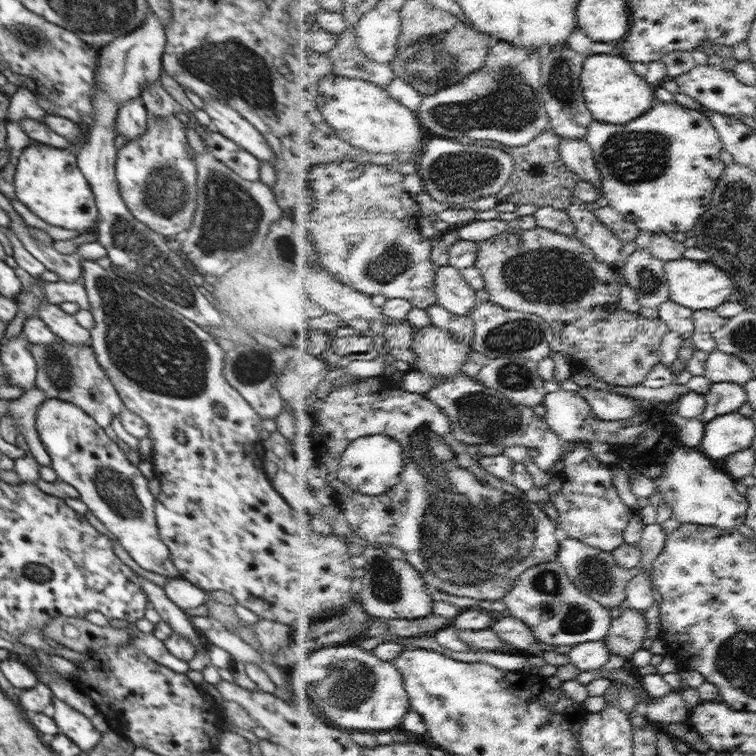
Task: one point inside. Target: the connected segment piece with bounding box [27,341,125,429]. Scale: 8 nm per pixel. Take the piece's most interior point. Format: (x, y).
(71, 373)

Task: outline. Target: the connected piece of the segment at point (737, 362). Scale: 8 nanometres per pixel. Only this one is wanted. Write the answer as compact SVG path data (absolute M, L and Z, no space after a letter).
M717 350L712 352L708 359L707 373L710 380L718 382L737 382L746 384L755 377L751 369L739 356Z

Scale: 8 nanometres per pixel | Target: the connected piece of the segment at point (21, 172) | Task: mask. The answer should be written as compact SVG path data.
M31 142L19 152L13 185L17 200L52 226L88 232L99 219L95 196L77 165L77 156L44 143Z

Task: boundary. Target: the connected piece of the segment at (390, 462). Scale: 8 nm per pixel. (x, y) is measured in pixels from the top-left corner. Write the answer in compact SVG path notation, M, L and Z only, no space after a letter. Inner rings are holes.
M368 435L356 439L344 453L338 468L338 478L358 495L380 497L402 483L405 466L405 448L393 436Z

